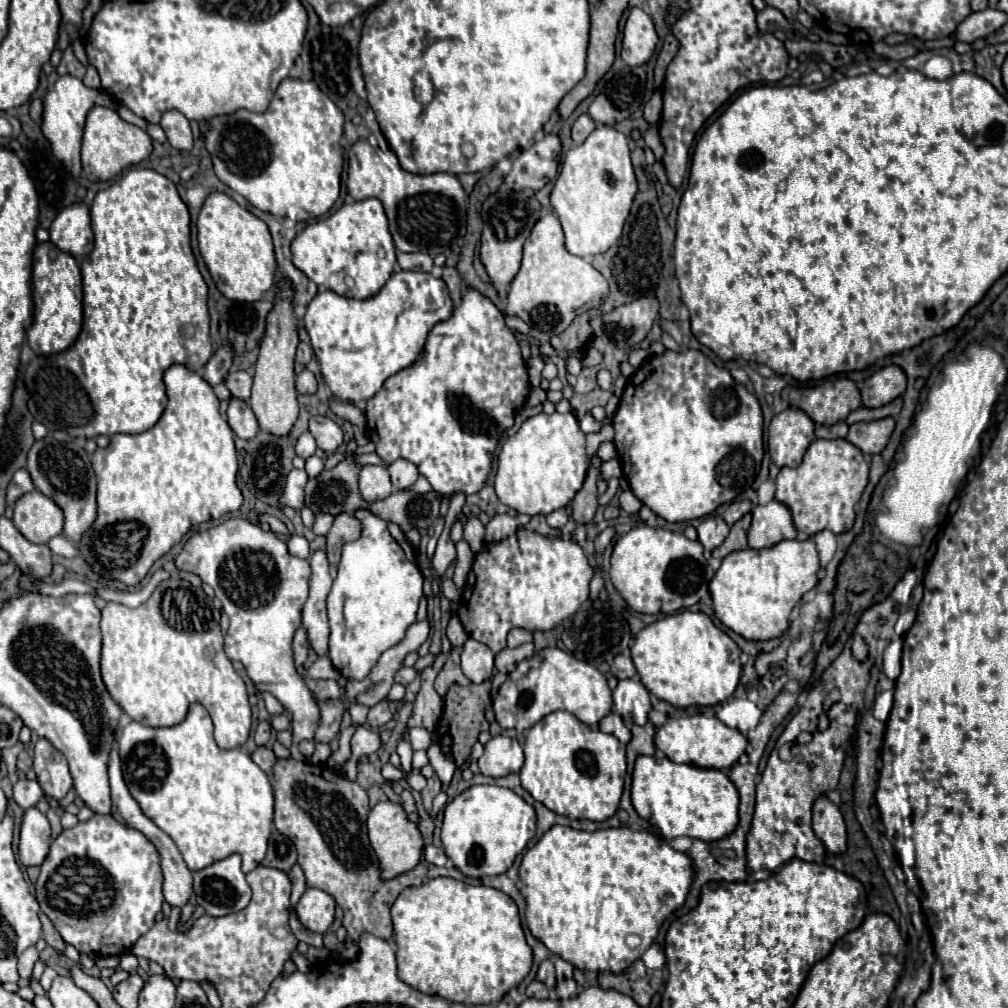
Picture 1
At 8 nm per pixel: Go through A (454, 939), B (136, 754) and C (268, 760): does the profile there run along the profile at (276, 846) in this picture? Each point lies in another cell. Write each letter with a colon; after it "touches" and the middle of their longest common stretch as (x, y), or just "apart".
A: apart
B: touches (267, 846)
C: apart

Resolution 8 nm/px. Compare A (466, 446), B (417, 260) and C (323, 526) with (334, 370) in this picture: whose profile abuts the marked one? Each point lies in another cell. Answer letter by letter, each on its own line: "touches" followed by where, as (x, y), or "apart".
A: touches (414, 360)
B: touches (416, 271)
C: apart

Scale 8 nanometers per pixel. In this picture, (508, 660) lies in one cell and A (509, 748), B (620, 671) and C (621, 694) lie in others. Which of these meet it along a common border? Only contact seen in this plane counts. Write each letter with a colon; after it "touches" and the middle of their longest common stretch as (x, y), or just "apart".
A: apart
B: apart
C: apart

